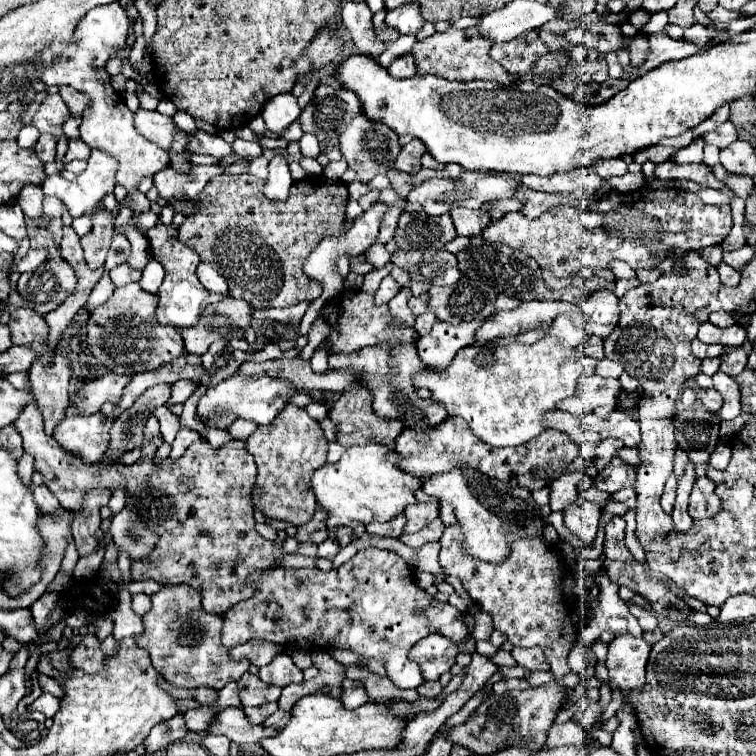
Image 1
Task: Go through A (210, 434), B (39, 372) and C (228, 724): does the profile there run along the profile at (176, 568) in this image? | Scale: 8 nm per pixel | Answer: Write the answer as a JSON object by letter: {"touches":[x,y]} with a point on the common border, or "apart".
{"A":{"touches":[213,446]},"B":{"touches":[41,417]},"C":"apart"}

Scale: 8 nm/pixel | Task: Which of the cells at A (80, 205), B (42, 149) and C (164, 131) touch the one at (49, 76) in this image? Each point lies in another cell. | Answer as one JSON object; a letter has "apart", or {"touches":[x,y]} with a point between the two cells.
{"A":{"touches":[112,158]},"B":"apart","C":{"touches":[147,138]}}

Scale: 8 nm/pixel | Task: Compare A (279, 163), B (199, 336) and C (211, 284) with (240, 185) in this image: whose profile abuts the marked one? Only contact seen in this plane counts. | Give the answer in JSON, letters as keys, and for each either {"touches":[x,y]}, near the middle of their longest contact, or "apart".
{"A":{"touches":[275,200]},"B":{"touches":[242,299]},"C":{"touches":[220,274]}}

